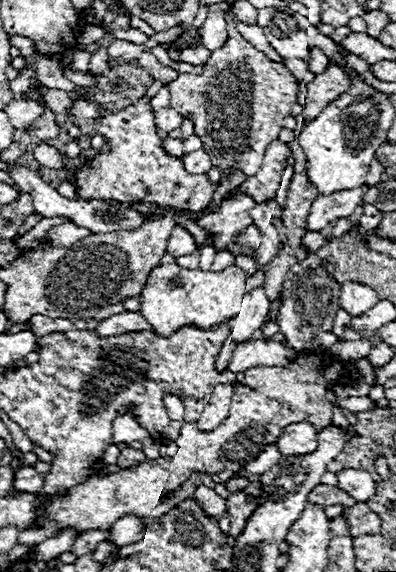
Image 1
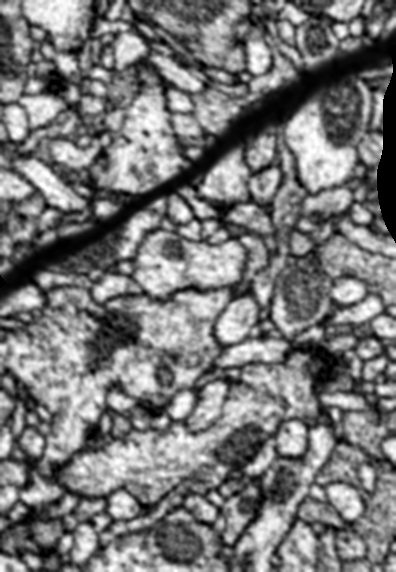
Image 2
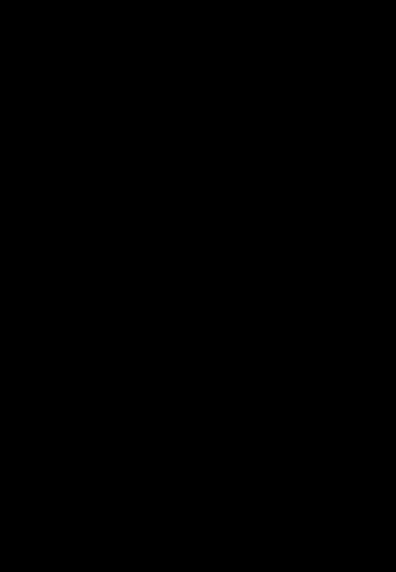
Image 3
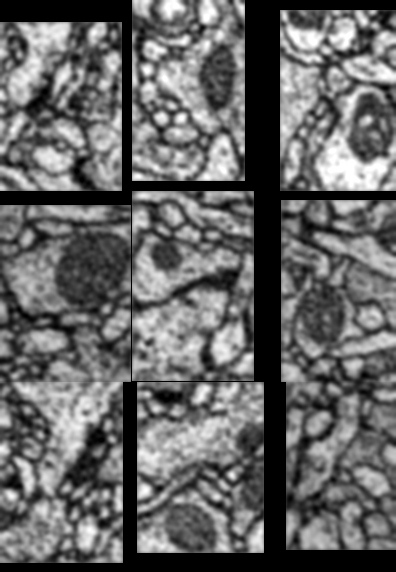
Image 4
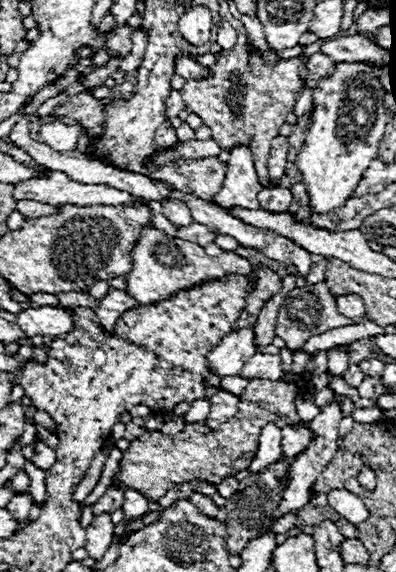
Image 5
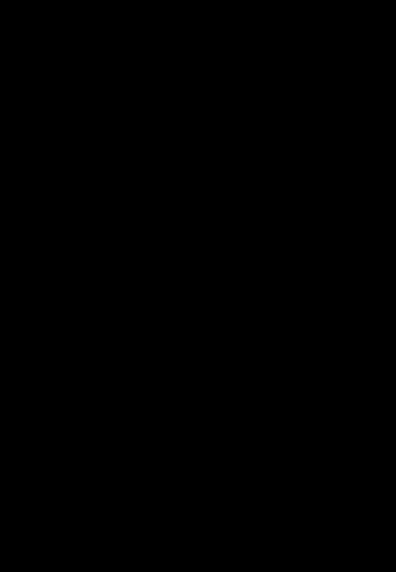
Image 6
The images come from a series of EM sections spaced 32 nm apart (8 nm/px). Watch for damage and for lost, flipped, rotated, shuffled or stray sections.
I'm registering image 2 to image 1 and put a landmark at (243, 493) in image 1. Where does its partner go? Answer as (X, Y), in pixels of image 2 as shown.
(238, 499)

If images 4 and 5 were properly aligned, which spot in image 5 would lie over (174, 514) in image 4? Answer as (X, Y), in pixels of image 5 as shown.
(169, 530)

